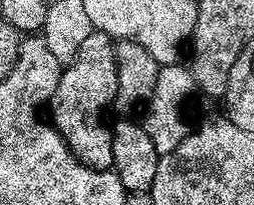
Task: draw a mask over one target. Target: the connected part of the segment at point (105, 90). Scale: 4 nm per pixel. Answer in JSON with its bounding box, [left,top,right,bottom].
[51,30,119,170]

